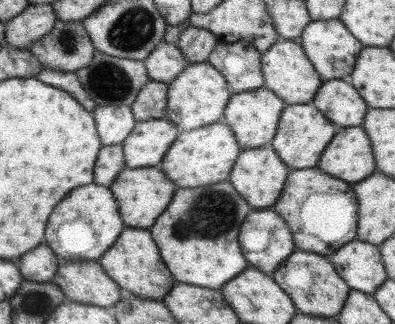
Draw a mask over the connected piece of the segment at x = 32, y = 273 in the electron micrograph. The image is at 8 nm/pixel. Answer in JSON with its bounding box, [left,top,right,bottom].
[16,245,60,282]

